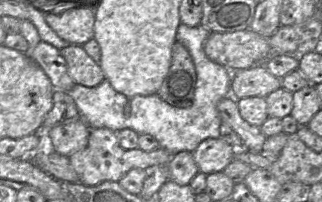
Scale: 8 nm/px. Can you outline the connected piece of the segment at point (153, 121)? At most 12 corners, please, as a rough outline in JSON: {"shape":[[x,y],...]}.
{"shape":[[180,23],[194,102],[126,96],[106,79],[68,94],[90,128],[153,136],[172,155],[220,138],[232,72],[211,61],[211,32]]}

